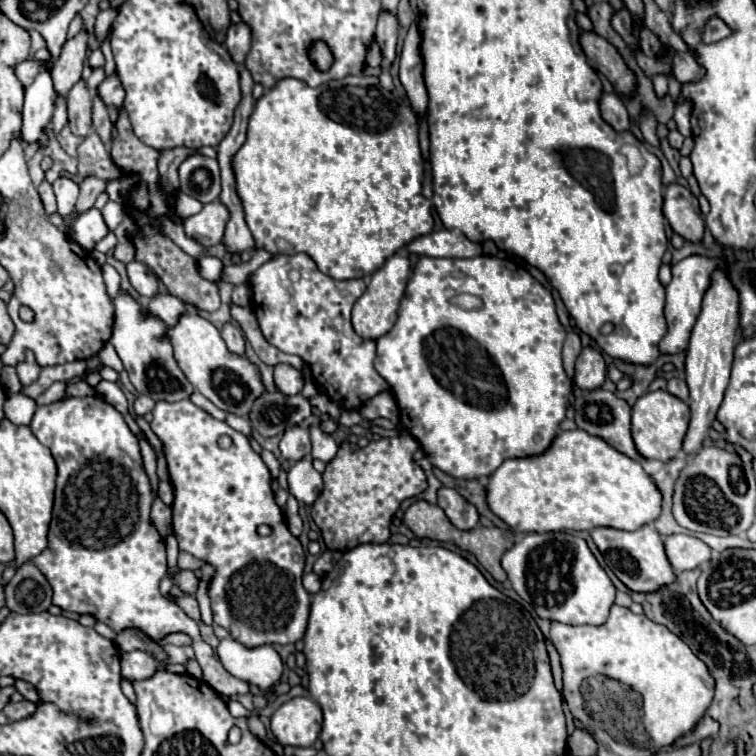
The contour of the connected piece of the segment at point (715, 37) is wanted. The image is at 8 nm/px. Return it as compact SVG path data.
M711 16L711 18L707 20L703 32L701 32L701 42L703 42L703 44L713 44L713 42L719 42L719 40L731 36L731 34L733 34L733 30L731 30L721 18Z

